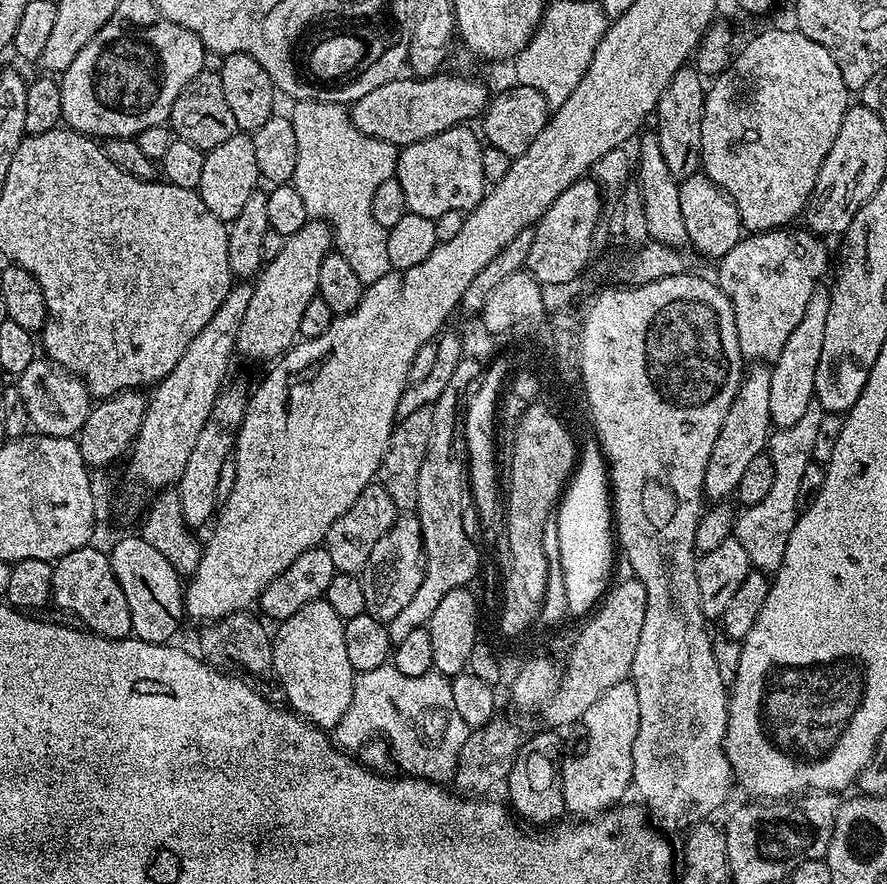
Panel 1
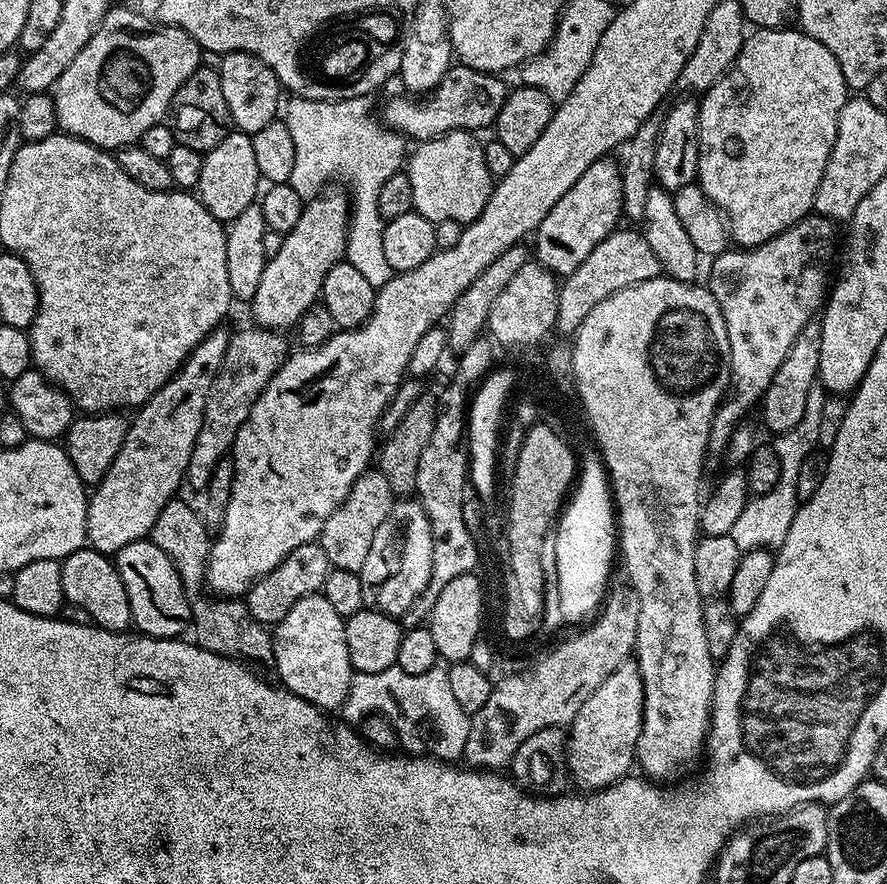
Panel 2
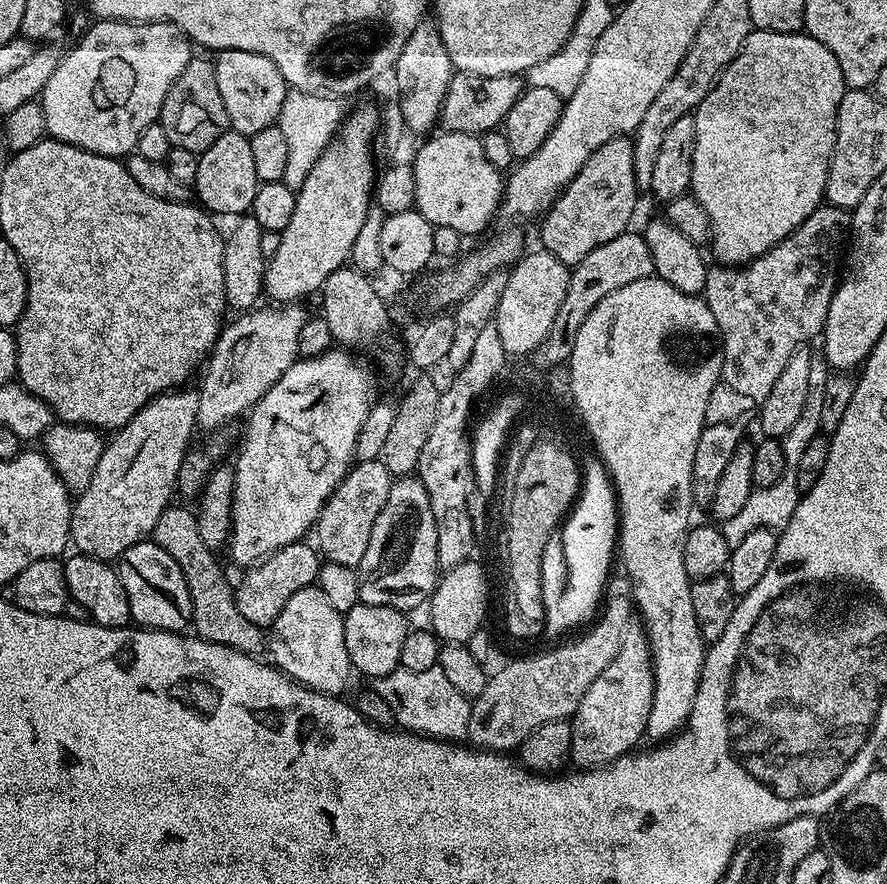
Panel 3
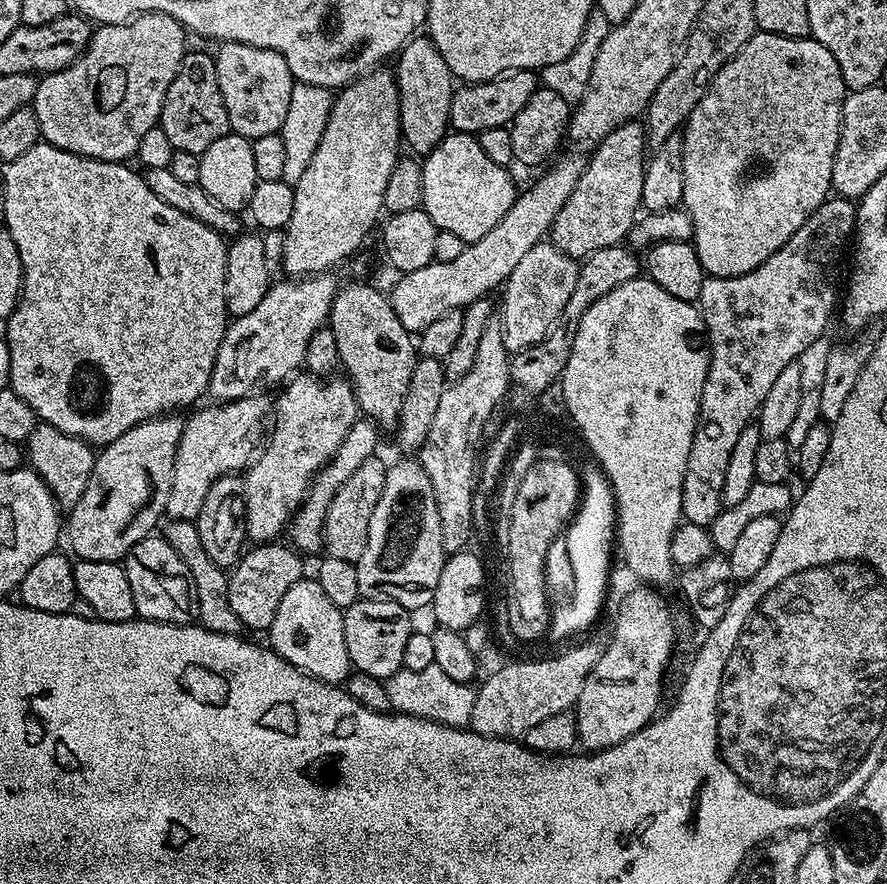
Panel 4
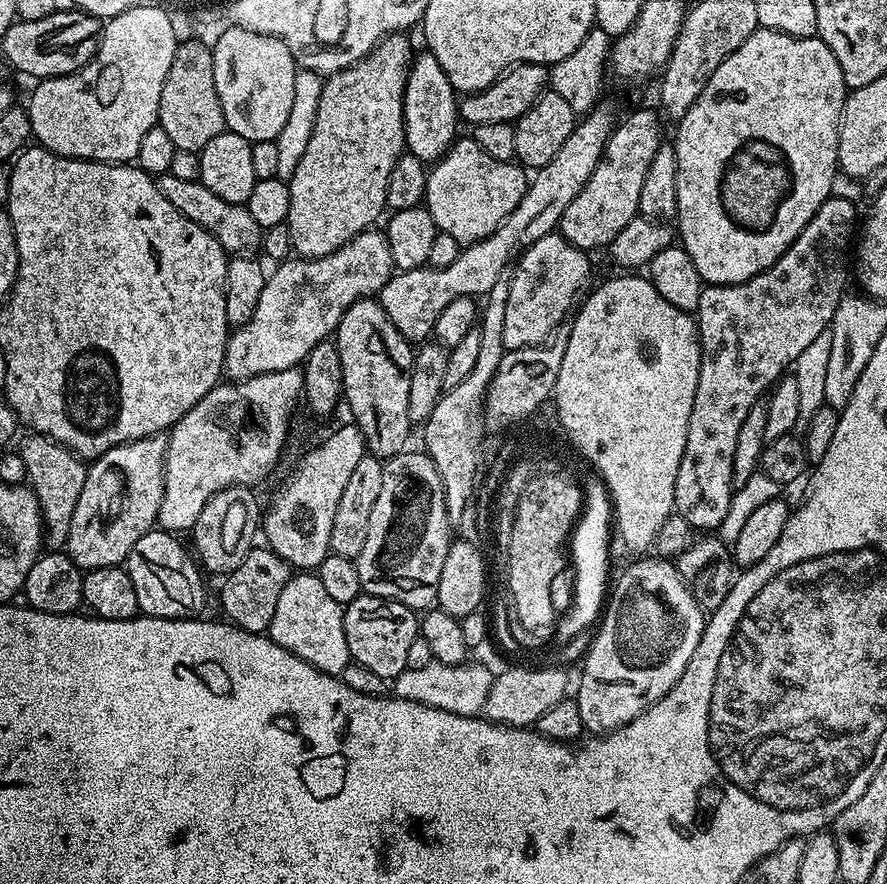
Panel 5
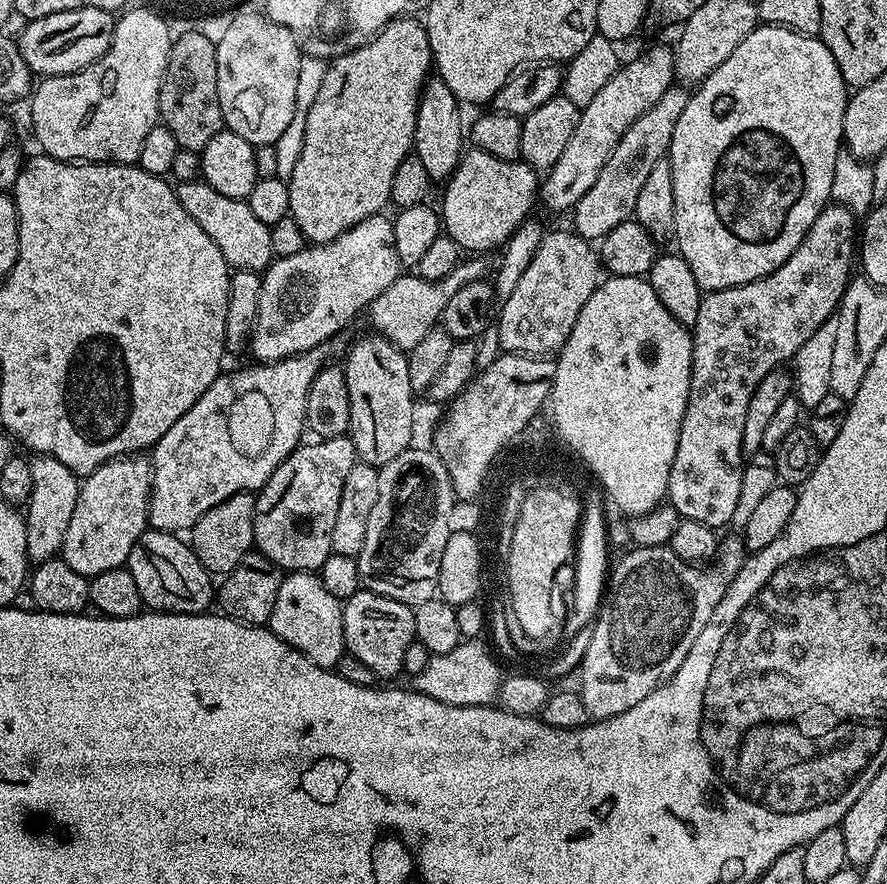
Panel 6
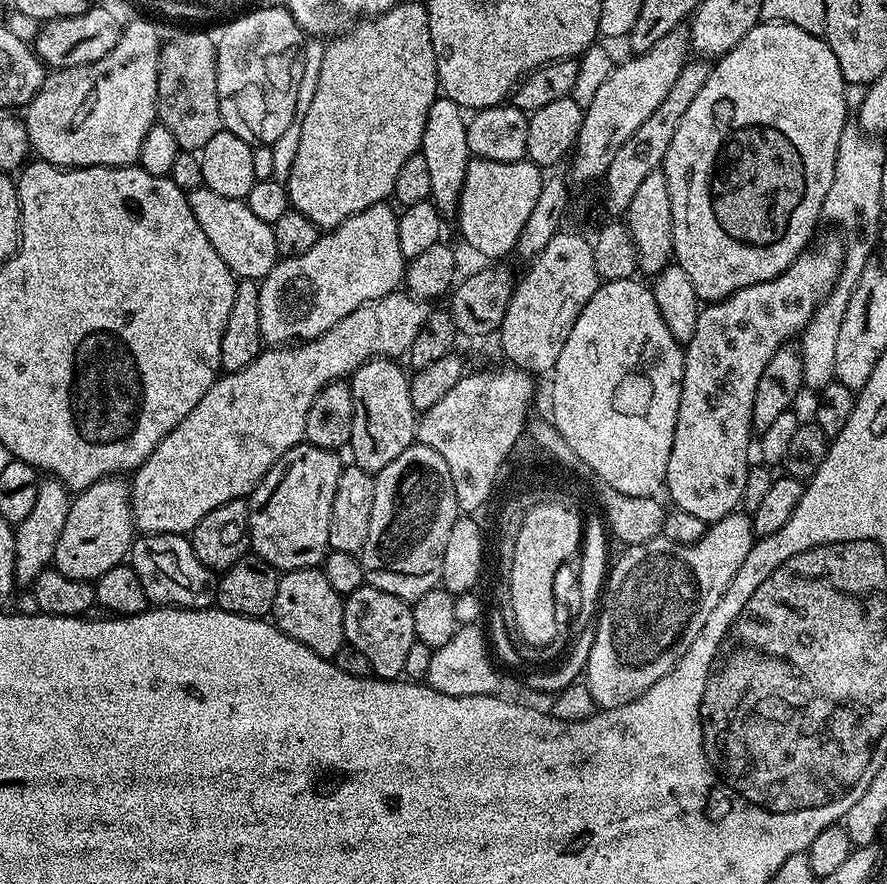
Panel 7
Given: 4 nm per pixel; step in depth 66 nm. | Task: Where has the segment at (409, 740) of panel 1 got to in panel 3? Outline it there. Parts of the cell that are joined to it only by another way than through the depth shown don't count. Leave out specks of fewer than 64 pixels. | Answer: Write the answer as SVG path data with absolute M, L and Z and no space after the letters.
M439 666L417 672L395 668L388 676L379 677L375 681L374 691L390 704L397 725L405 732L449 742L463 741L468 735L472 700L458 694L457 688L446 679L446 674L442 674Z

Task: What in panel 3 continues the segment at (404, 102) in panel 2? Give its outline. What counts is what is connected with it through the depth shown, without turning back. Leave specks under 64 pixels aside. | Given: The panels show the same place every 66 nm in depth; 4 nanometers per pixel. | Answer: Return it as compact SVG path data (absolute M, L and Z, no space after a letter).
M456 72L450 78L450 86L442 102L439 127L446 132L461 132L471 136L480 136L485 132L499 129L506 114L510 114L510 106L518 102L525 87L525 81L519 75L479 76L469 72Z

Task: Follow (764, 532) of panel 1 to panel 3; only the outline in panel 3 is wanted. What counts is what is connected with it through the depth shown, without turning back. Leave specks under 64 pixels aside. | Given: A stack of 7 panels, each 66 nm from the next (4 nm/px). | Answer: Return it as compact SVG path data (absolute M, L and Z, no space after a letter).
M820 358L813 359L810 366L810 382L806 390L806 402L802 405L802 415L799 416L798 422L794 422L794 426L790 426L790 430L782 438L787 467L772 486L755 489L750 494L750 498L746 498L746 506L742 506L742 511L737 516L723 521L722 531L729 546L742 542L742 538L746 538L746 534L750 534L750 530L758 530L759 528L783 530L790 522L802 495L800 487L796 484L795 468L798 466L798 458L802 458L802 453L805 452L810 438L821 435L822 398L826 398L824 387L829 375L830 369L827 363Z

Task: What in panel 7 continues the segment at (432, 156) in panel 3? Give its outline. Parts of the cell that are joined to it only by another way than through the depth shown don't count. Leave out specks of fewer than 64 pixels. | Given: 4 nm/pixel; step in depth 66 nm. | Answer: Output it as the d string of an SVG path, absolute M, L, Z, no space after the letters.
M475 158L469 159L468 169L466 170L466 182L462 182L462 194L460 195L460 205L454 217L454 223L460 227L460 236L477 252L480 256L485 256L485 261L496 262L499 256L512 256L516 250L516 243L518 242L518 234L522 234L522 226L526 226L527 220L530 219L530 213L534 210L534 205L538 203L538 194L542 194L542 182L544 181L545 173L532 163L531 160L525 158L518 162L490 162L489 160L477 160Z

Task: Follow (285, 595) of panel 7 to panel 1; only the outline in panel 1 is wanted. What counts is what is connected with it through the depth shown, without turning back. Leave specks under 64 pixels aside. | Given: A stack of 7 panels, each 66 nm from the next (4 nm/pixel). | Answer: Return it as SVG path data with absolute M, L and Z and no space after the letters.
M323 598L310 602L290 618L279 621L277 632L272 636L272 671L275 679L280 679L280 688L284 691L287 707L296 715L309 720L318 728L335 729L336 724L346 714L352 697L354 673L350 658L346 655L344 621Z

